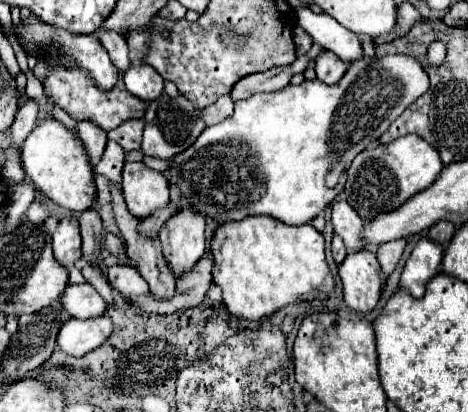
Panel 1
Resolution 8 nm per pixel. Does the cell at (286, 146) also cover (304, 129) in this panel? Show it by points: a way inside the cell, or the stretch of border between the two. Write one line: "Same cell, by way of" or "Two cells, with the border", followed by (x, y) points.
Same cell, by way of (293, 141)

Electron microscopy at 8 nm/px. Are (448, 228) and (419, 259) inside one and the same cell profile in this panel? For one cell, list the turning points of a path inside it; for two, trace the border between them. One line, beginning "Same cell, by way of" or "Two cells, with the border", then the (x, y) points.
Two cells, with the border (426, 236), (429, 236), (433, 241), (436, 241), (437, 243), (440, 243), (442, 246), (445, 247)

